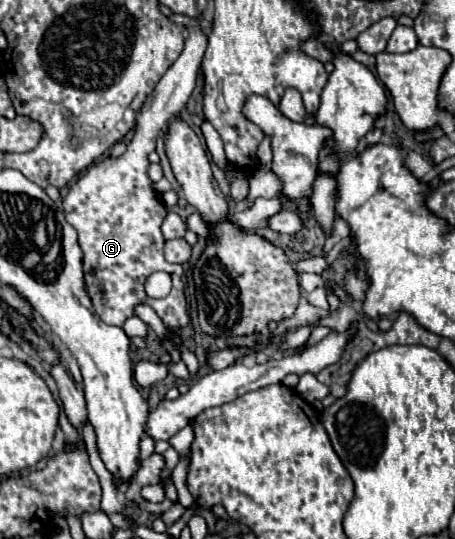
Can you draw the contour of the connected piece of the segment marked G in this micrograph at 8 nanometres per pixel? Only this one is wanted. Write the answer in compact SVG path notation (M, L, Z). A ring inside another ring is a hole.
M188 27L184 49L136 115L136 133L126 153L118 159L106 157L104 161L88 167L64 197L64 217L78 231L80 247L84 251L86 291L96 313L108 325L122 325L138 303L148 303L168 329L180 329L188 325L182 283L184 269L182 265L172 265L164 259L164 237L160 225L166 217L166 209L146 173L150 165L146 157L150 151L154 151L156 137L160 135L164 123L178 117L192 95L206 47L208 37L202 33L202 29ZM154 271L166 271L172 277L172 291L162 299L152 299L144 291L144 283Z

